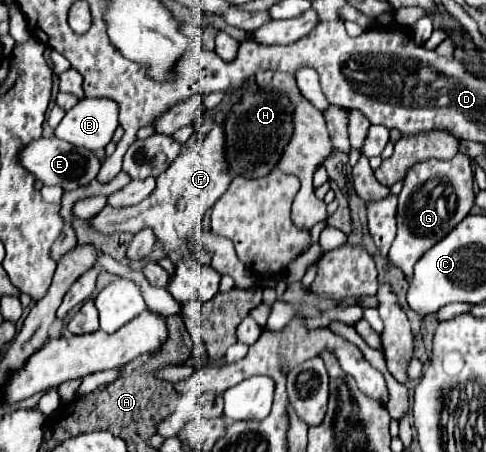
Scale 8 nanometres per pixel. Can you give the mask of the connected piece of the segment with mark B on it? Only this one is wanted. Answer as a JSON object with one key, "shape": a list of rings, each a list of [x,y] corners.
{"shape":[[[84,98],[66,112],[56,128],[56,138],[86,150],[100,150],[118,128],[118,104],[106,98]]]}

